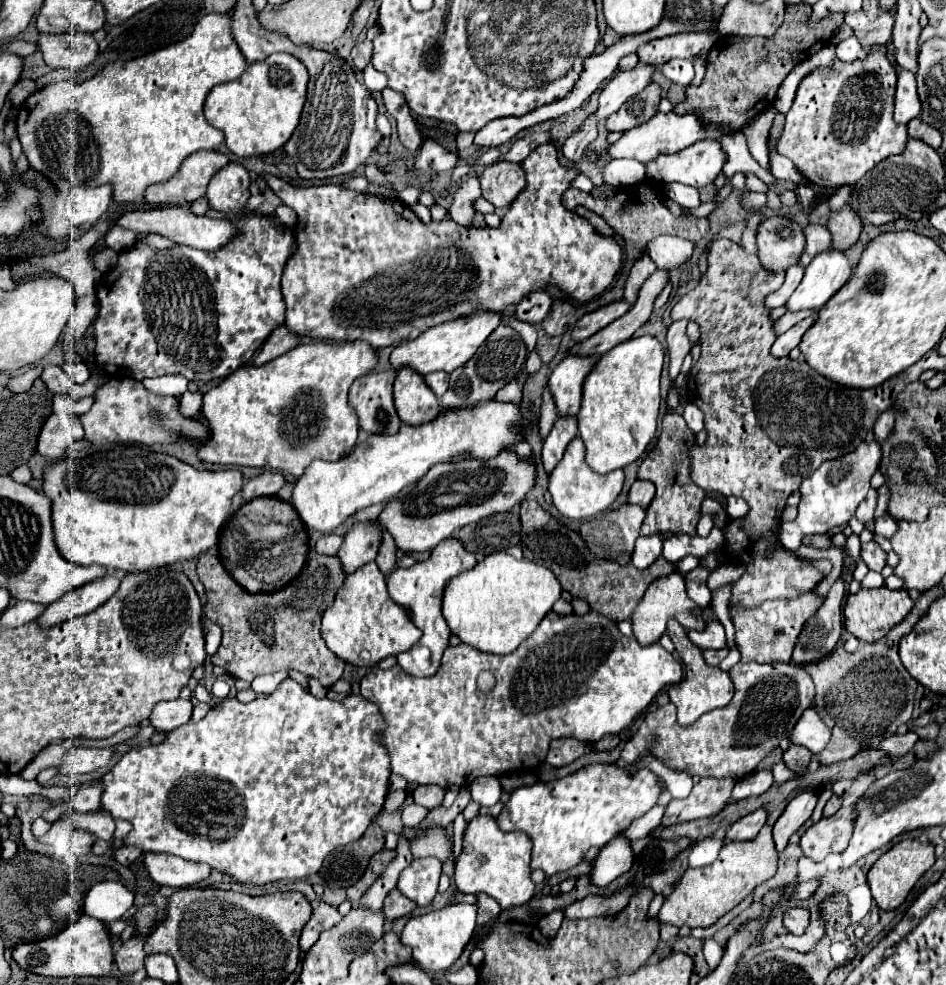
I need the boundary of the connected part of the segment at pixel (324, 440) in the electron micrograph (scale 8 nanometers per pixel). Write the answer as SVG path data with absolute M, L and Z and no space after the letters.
M322 341L298 345L298 349L292 349L262 367L240 367L220 385L204 393L202 415L210 429L210 439L200 447L198 457L218 465L272 467L294 477L300 477L314 459L338 461L356 445L360 429L358 415L348 403L350 385L356 377L370 373L374 365L376 351L366 341Z

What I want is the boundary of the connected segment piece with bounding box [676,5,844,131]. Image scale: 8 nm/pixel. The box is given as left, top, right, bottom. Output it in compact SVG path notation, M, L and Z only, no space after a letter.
M790 5L786 7L784 23L776 31L776 43L768 43L764 37L720 37L706 59L706 77L702 85L686 87L686 99L676 105L678 115L694 113L706 125L716 127L732 127L734 131L742 129L748 121L752 121L758 113L766 111L774 99L776 91L782 85L784 77L796 67L796 63L808 59L812 51L822 49L832 33L844 23L842 13L832 13L816 25L816 29L808 27L812 9L808 5Z

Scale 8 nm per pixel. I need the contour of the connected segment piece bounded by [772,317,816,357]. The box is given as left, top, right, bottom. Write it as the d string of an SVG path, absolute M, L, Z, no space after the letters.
M806 317L804 321L796 323L792 329L788 329L786 333L782 333L782 335L776 339L776 343L772 345L772 355L782 357L782 355L788 355L794 347L798 347L800 341L802 341L802 335L814 325L814 321L816 321L814 317Z

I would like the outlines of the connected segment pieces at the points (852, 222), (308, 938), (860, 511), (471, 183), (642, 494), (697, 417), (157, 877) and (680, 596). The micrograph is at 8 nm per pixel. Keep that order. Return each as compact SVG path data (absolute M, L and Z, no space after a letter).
M844 205L840 211L834 211L830 215L830 221L828 221L828 229L832 233L834 247L842 249L842 251L852 247L860 239L862 227L864 227L864 221L848 205Z
M320 901L318 907L314 909L314 913L312 913L312 919L310 919L310 921L306 923L306 927L302 929L300 949L302 949L302 951L308 951L308 949L316 943L316 939L320 937L320 933L326 931L326 929L330 929L330 927L334 927L334 925L338 925L340 919L342 919L342 915L338 913L336 907L332 907L332 905L328 905L328 903Z
M870 489L866 499L860 503L860 507L856 509L856 519L860 519L862 523L868 523L870 519L874 519L874 509L876 509L876 489Z
M468 177L460 187L454 191L454 201L450 207L450 217L460 225L460 227L474 227L474 217L476 217L476 199L482 197L480 189L480 179L478 177Z
M634 481L634 485L630 487L630 493L628 493L628 503L636 503L636 505L642 505L644 509L650 505L650 501L654 499L654 491L656 487L650 483L650 481Z
M688 403L685 406L683 417L688 427L694 432L698 433L704 429L703 413L692 403Z
M148 853L146 869L156 883L176 889L202 883L210 875L210 867L204 863L192 863L184 861L182 857L172 857L164 853Z
M678 573L666 575L656 579L646 595L642 597L640 605L636 607L636 613L632 615L632 627L634 627L634 637L638 639L640 645L652 645L656 641L660 641L662 633L666 631L666 623L670 619L676 619L680 625L684 625L686 629L696 629L696 631L704 631L706 629L706 619L702 617L700 607L696 607L696 603L688 597L686 593L686 583L684 577Z

